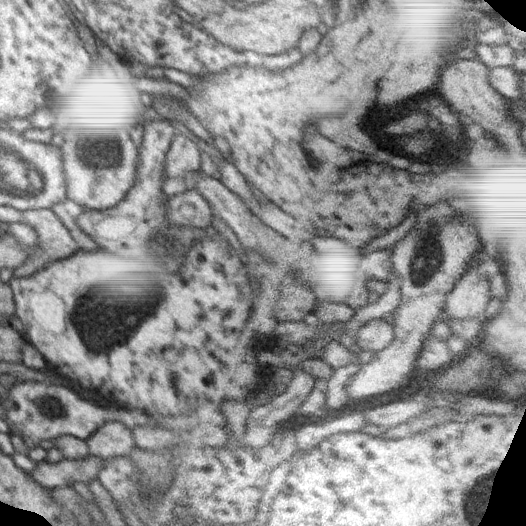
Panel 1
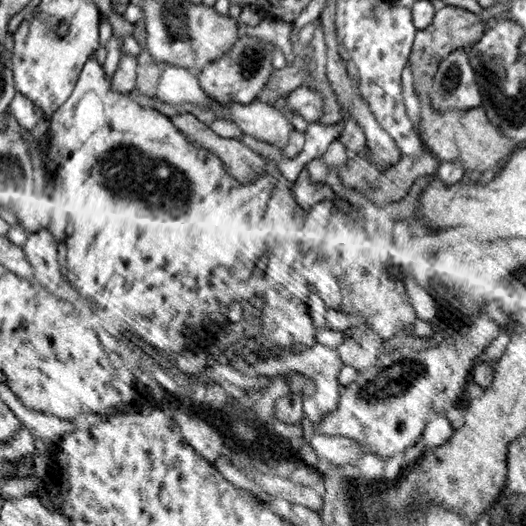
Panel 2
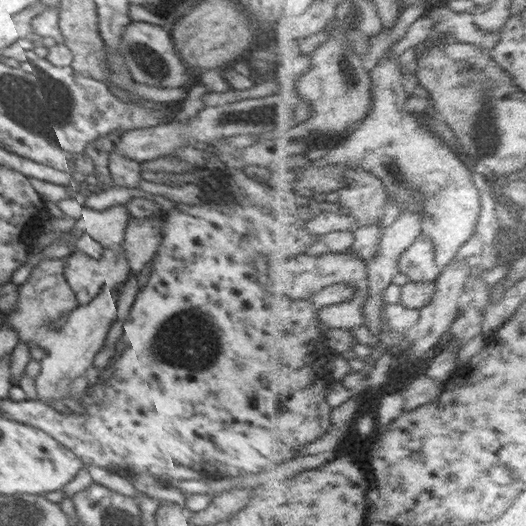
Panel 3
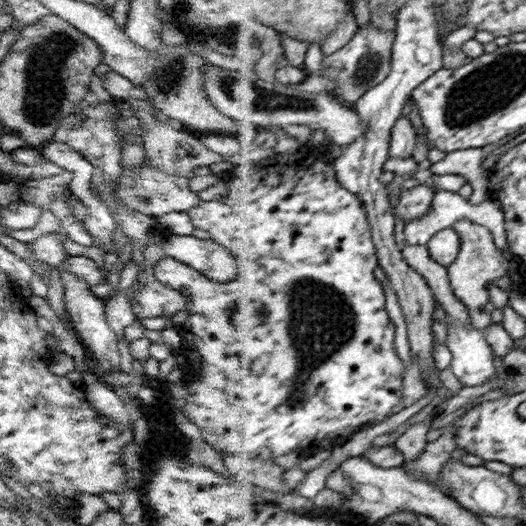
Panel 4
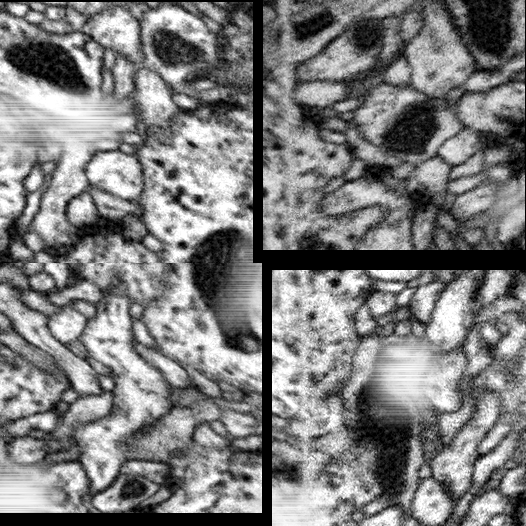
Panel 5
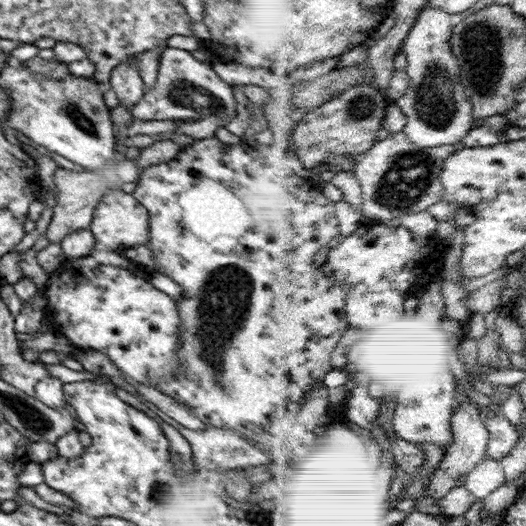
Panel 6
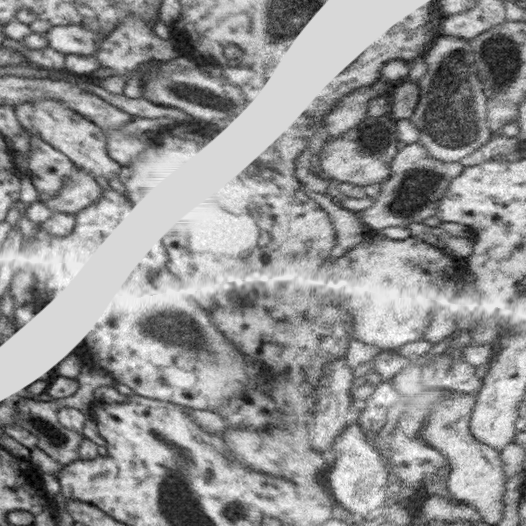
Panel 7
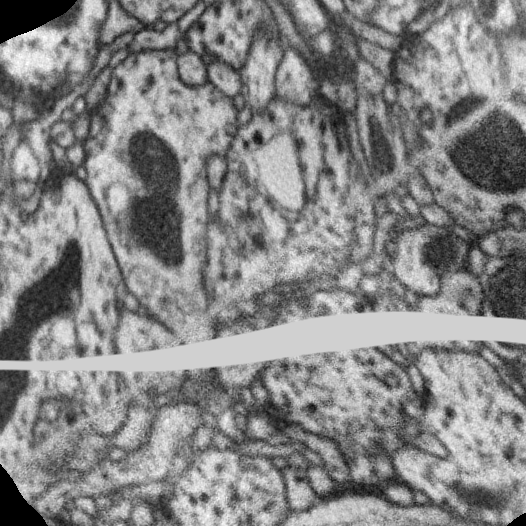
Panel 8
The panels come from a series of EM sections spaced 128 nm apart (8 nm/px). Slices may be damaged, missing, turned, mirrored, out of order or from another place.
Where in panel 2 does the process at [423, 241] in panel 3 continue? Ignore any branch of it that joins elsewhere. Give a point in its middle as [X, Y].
[322, 365]

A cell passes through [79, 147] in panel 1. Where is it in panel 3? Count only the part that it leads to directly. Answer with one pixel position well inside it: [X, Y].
[87, 276]

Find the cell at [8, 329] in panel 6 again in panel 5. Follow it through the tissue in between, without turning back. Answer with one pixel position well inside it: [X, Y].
[33, 325]

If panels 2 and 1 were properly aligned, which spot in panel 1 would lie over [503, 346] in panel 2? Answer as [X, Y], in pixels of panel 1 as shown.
[470, 128]

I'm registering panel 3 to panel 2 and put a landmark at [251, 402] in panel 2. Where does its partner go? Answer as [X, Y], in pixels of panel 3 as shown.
[388, 331]

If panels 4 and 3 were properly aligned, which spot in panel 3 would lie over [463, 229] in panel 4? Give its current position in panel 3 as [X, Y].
[68, 261]

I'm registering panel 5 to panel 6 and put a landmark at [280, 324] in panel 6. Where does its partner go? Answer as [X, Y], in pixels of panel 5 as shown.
[302, 287]

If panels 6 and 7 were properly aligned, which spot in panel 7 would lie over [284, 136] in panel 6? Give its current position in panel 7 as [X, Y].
[292, 151]

